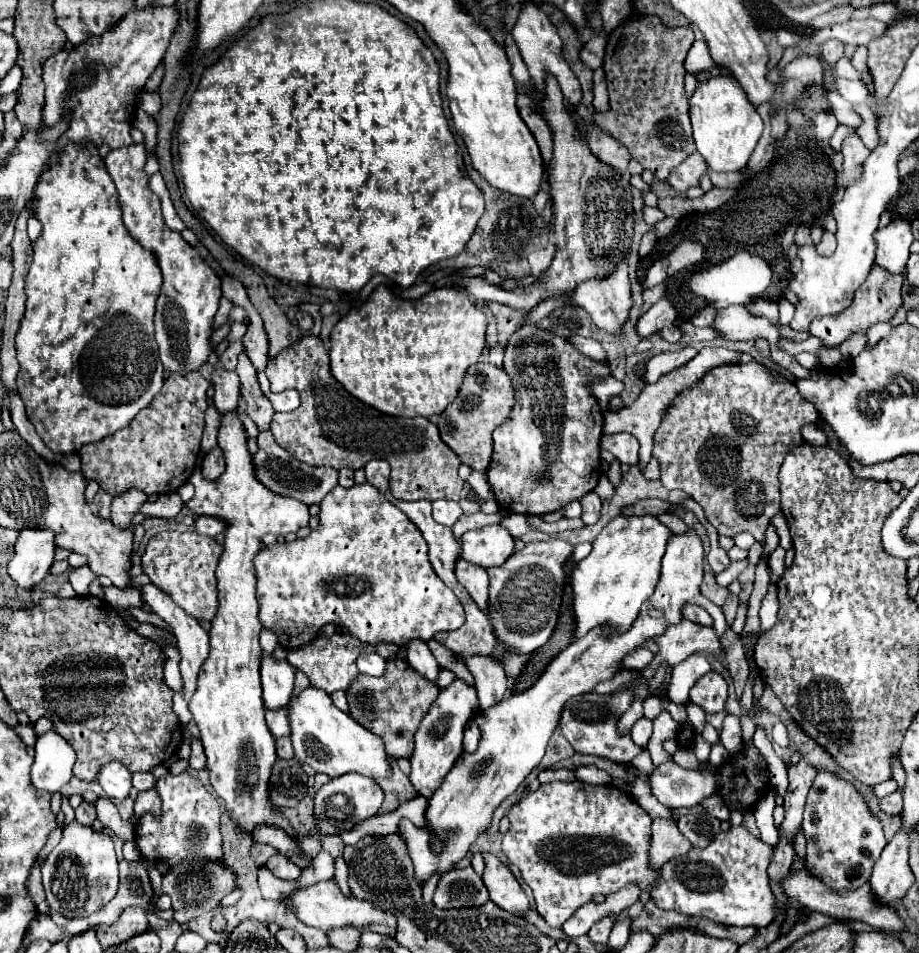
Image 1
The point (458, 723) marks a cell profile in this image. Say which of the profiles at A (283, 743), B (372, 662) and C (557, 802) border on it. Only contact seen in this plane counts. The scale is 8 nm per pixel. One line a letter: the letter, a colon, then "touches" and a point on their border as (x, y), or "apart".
A: apart
B: apart
C: apart

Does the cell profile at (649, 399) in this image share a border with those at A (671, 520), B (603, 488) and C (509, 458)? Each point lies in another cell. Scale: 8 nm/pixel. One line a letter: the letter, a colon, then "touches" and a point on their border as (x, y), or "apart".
A: apart
B: apart
C: touches (602, 422)

